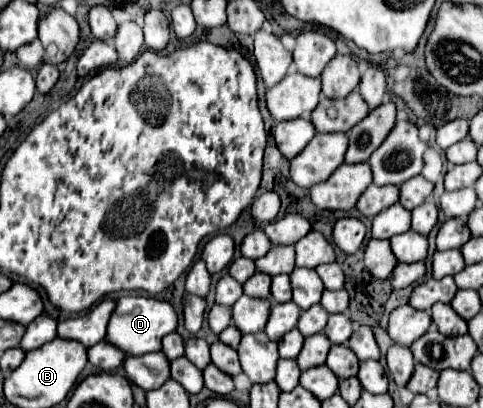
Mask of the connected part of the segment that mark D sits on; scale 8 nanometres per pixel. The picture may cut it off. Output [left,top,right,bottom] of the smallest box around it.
[105,296,177,356]

